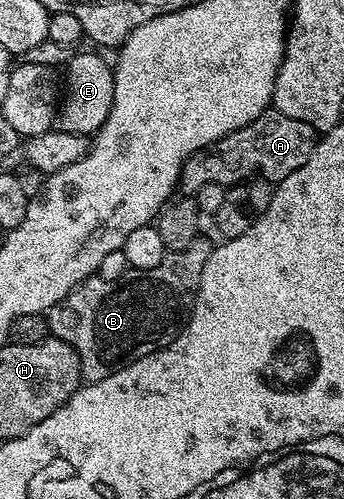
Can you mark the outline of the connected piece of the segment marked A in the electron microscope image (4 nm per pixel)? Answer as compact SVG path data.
M265 112L249 126L224 135L207 153L200 152L189 158L182 167L182 178L185 183L188 181L192 192L207 182L231 188L253 176L279 180L293 174L312 155L313 149L314 131L311 126L279 112Z

